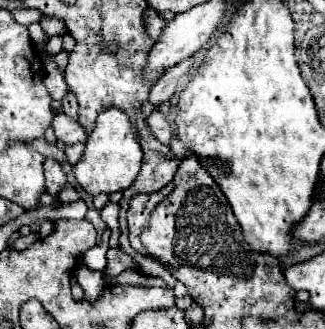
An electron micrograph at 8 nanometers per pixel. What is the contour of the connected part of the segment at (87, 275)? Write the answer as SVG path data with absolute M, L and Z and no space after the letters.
M80 262L78 268L76 268L76 280L78 280L78 284L84 288L84 294L86 294L86 300L88 300L88 302L94 302L94 300L100 296L102 288L104 288L102 274L96 272L96 270L86 268L84 262Z

